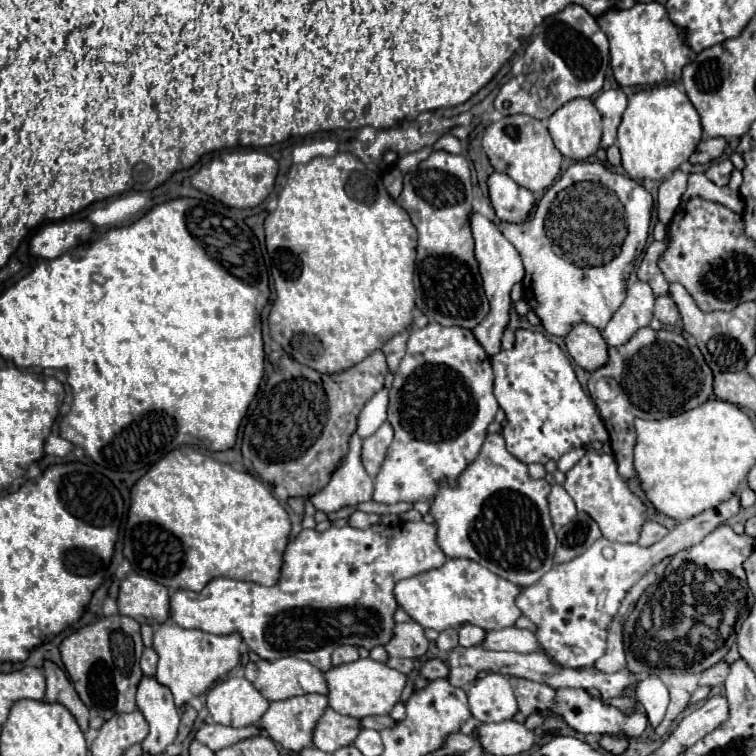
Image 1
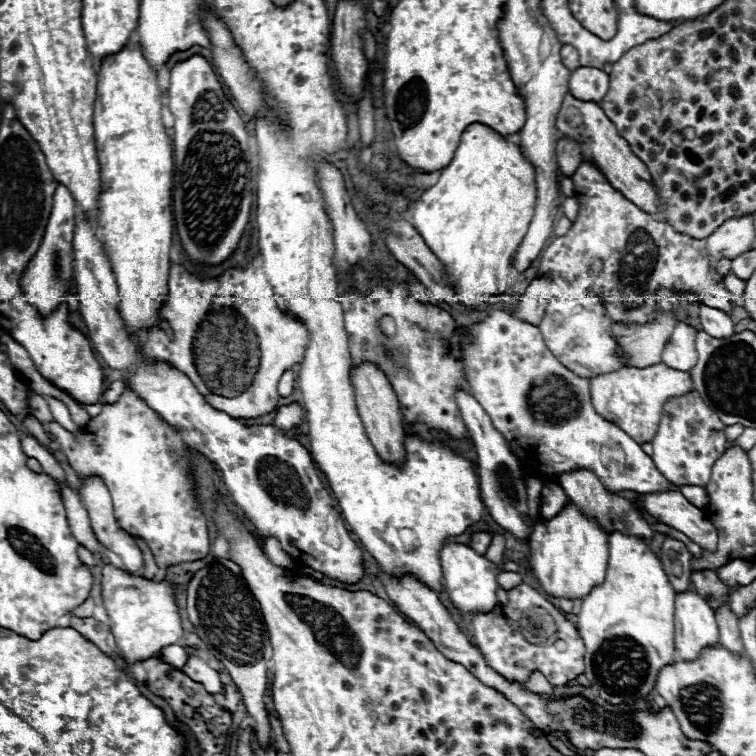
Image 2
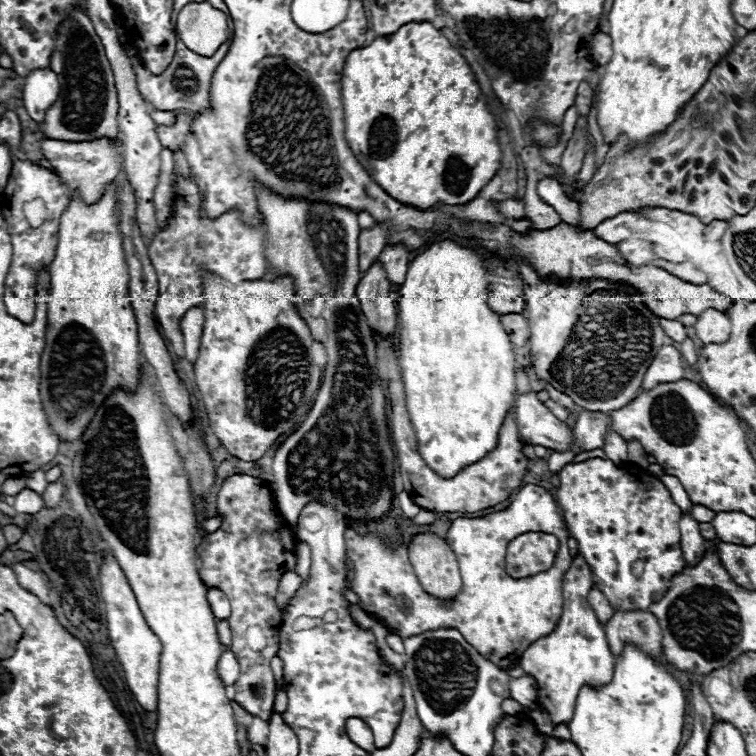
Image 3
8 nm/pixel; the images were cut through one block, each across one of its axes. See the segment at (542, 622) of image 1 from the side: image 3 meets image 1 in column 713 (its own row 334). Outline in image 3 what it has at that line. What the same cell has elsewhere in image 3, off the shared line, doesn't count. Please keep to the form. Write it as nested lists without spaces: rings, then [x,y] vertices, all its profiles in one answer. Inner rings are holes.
[[[504,314],[502,326],[508,332],[514,346],[524,346],[530,340],[530,324],[522,314]]]

